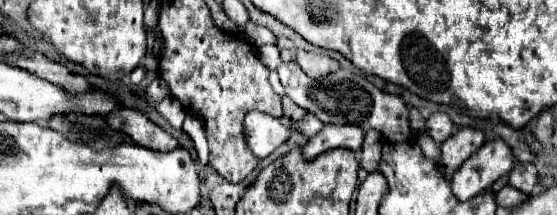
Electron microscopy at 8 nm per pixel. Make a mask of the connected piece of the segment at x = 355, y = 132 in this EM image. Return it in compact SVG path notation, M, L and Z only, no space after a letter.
M327 124L317 136L313 136L305 144L305 158L315 158L321 152L333 150L333 148L349 148L353 152L359 152L363 148L365 132L359 126L335 126Z

